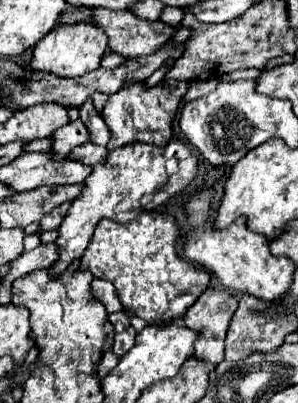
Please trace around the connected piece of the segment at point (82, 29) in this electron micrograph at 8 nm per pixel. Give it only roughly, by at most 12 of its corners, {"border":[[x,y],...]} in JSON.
{"border":[[94,24],[56,26],[30,66],[60,78],[100,66],[106,34]]}

